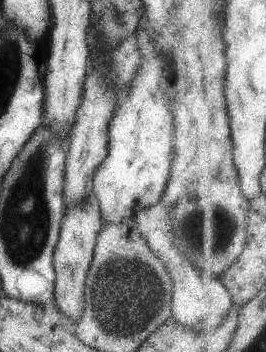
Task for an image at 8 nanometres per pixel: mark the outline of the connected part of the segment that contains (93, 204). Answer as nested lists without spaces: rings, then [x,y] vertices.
[[[94,194],[78,198],[70,206],[64,206],[59,227],[58,241],[53,249],[54,292],[52,301],[67,320],[76,320],[82,314],[82,288],[88,262],[92,259],[96,234],[102,228],[98,200]]]

